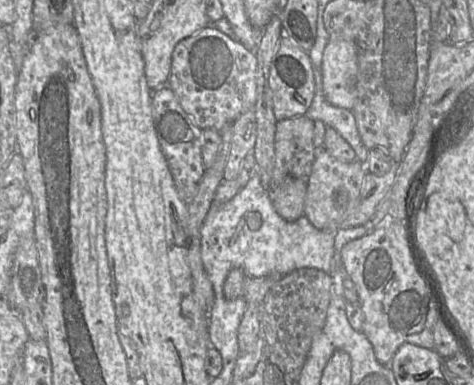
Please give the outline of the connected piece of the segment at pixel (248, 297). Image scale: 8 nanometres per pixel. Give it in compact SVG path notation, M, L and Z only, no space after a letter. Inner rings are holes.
M233 268L223 285L227 300L244 298L248 303L263 303L266 294L282 278L253 278L247 276L240 268Z

